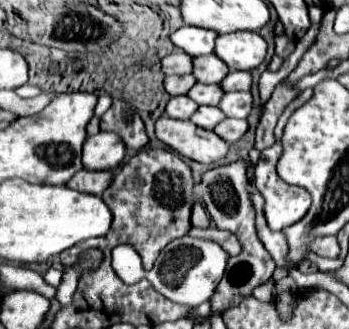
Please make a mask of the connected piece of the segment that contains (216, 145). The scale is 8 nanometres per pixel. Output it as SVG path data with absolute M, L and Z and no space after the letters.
M168 116L156 120L156 136L180 156L202 164L216 164L230 148L212 130L204 130L190 120L174 120Z

